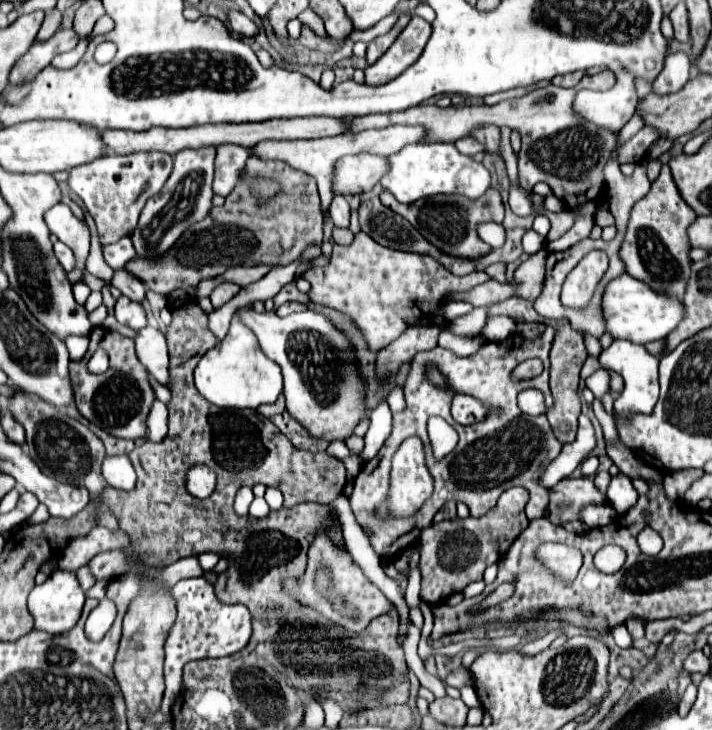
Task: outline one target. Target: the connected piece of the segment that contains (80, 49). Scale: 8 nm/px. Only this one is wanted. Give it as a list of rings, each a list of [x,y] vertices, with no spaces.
[[[80,40],[74,50],[66,52],[66,54],[58,54],[58,56],[52,60],[52,66],[54,66],[56,70],[70,70],[70,68],[82,58],[82,54],[86,52],[86,46],[88,46],[88,40],[86,40],[86,42]]]

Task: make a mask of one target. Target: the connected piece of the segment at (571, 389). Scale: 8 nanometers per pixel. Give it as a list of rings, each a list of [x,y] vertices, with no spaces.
[[[564,322],[556,330],[556,338],[554,338],[554,344],[552,344],[552,350],[550,350],[550,364],[552,364],[550,366],[550,390],[552,390],[552,396],[554,396],[554,406],[550,410],[546,410],[552,432],[556,434],[556,438],[560,438],[562,444],[568,444],[576,438],[578,416],[580,416],[578,382],[580,382],[580,368],[582,368],[586,358],[588,358],[588,354],[586,354],[582,334],[578,334],[576,330],[570,328],[568,322]]]

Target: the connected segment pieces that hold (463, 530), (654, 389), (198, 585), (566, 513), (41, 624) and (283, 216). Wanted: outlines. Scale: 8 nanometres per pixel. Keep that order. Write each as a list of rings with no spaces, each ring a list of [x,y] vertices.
[[[508,488],[500,496],[498,504],[480,518],[454,518],[424,528],[418,540],[422,572],[420,598],[430,606],[438,606],[444,604],[448,596],[462,592],[470,582],[482,580],[486,566],[500,560],[510,548],[510,544],[518,538],[518,534],[528,526],[528,518],[524,514],[526,502],[528,490]]]
[[[614,340],[599,356],[602,366],[612,368],[624,378],[624,390],[618,400],[614,400],[614,418],[630,420],[636,414],[650,414],[658,400],[658,362],[660,358],[646,352],[644,346],[632,344],[629,340]]]
[[[200,576],[200,578],[190,578],[182,580],[172,588],[172,596],[176,598],[178,604],[178,618],[166,638],[164,650],[166,650],[166,660],[164,660],[164,682],[165,691],[160,710],[166,714],[171,713],[172,700],[180,692],[180,680],[182,680],[182,668],[190,660],[200,660],[200,658],[222,658],[228,654],[234,654],[248,646],[252,638],[252,622],[250,622],[250,612],[242,604],[222,604],[214,596],[212,584]]]
[[[590,476],[582,478],[564,478],[550,490],[550,514],[548,518],[554,524],[562,524],[566,520],[576,520],[578,510],[584,504],[600,504],[606,496],[602,496],[592,484]]]
[[[54,570],[44,584],[36,586],[30,592],[28,610],[34,616],[38,630],[44,630],[44,632],[50,632],[50,634],[62,634],[62,632],[68,632],[70,628],[74,628],[74,624],[78,622],[78,618],[82,614],[84,598],[86,598],[84,590],[80,588],[80,582],[78,582],[74,572]]]
[[[248,158],[246,174],[250,178],[264,176],[278,180],[282,194],[278,194],[268,206],[258,206],[256,198],[248,190],[246,182],[226,196],[226,204],[212,208],[208,216],[188,228],[178,242],[158,258],[130,260],[124,270],[146,284],[148,290],[168,296],[172,290],[196,286],[206,278],[216,278],[232,266],[286,266],[300,258],[304,248],[322,242],[322,208],[316,188],[316,180],[300,170],[292,170],[286,162]]]

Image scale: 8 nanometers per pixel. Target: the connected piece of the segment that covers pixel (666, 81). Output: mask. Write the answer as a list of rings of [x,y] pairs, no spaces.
[[[676,52],[676,54],[668,54],[662,72],[658,74],[658,78],[652,84],[652,90],[656,94],[672,94],[678,92],[690,76],[690,58],[684,52]]]

